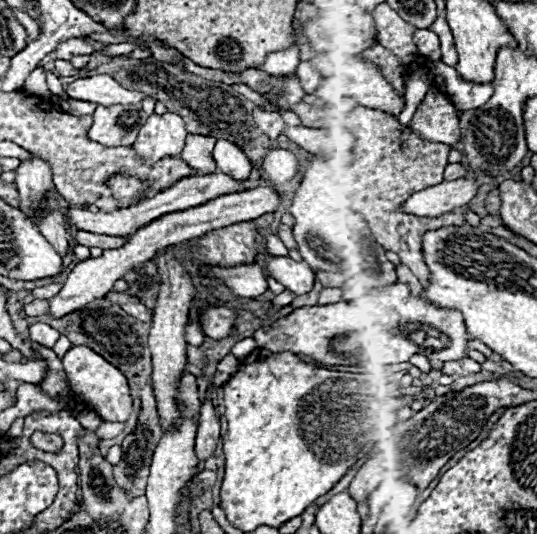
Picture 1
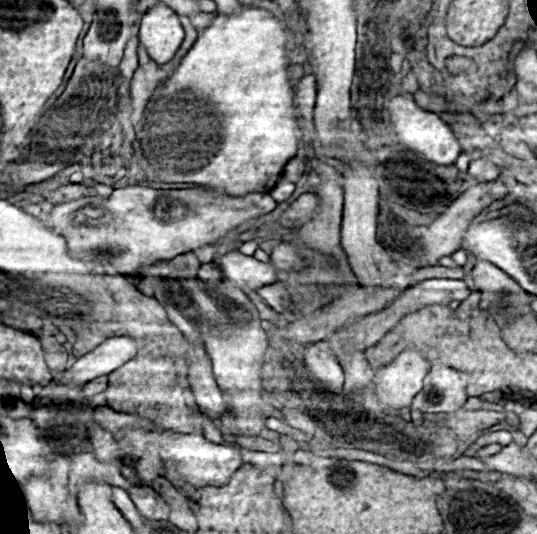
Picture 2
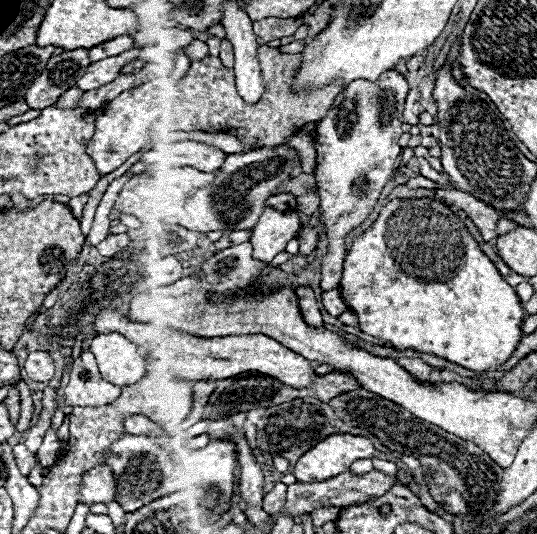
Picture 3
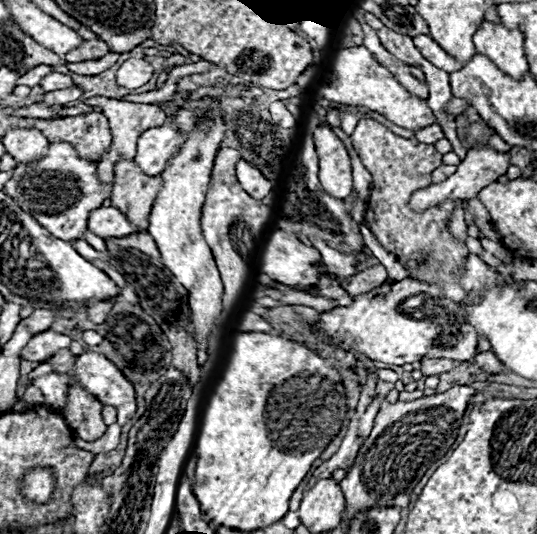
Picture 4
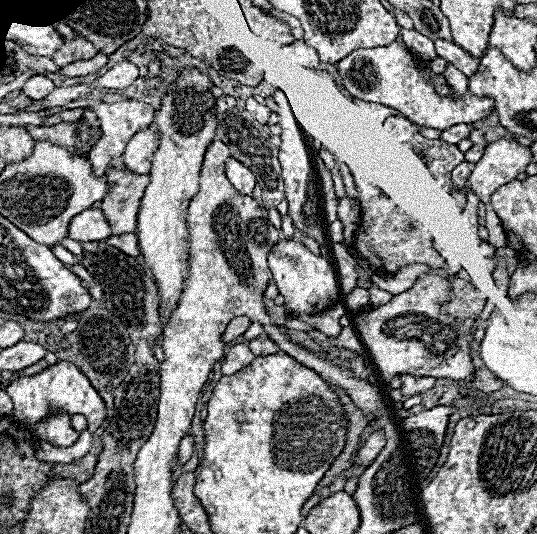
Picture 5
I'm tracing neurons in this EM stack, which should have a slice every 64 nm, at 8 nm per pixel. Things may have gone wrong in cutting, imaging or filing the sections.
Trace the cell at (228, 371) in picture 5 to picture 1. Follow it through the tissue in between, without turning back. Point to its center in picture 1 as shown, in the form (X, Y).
(244, 348)

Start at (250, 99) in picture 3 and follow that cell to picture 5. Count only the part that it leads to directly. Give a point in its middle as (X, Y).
(505, 159)

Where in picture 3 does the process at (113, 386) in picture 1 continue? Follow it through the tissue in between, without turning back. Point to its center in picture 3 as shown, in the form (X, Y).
(334, 455)

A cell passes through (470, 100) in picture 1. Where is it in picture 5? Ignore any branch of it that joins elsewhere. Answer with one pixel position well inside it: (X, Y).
(517, 93)

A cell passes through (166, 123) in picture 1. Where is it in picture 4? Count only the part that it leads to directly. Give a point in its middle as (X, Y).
(156, 146)

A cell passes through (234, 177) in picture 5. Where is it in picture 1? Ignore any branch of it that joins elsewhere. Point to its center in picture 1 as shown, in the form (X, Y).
(229, 159)

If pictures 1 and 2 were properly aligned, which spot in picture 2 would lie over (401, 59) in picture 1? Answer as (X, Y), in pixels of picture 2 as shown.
(169, 487)

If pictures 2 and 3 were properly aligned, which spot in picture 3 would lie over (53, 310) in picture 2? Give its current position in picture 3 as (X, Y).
(312, 44)

